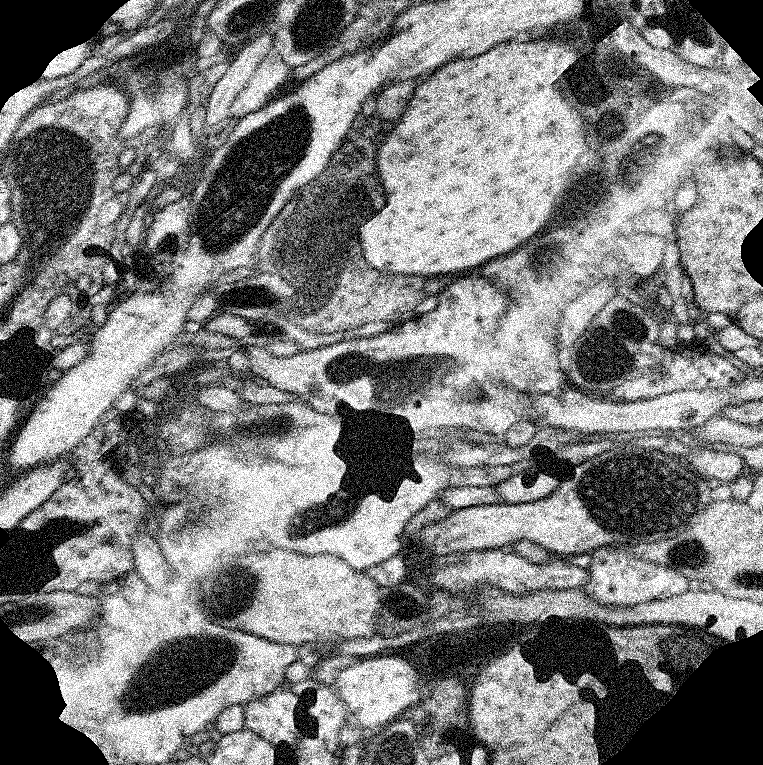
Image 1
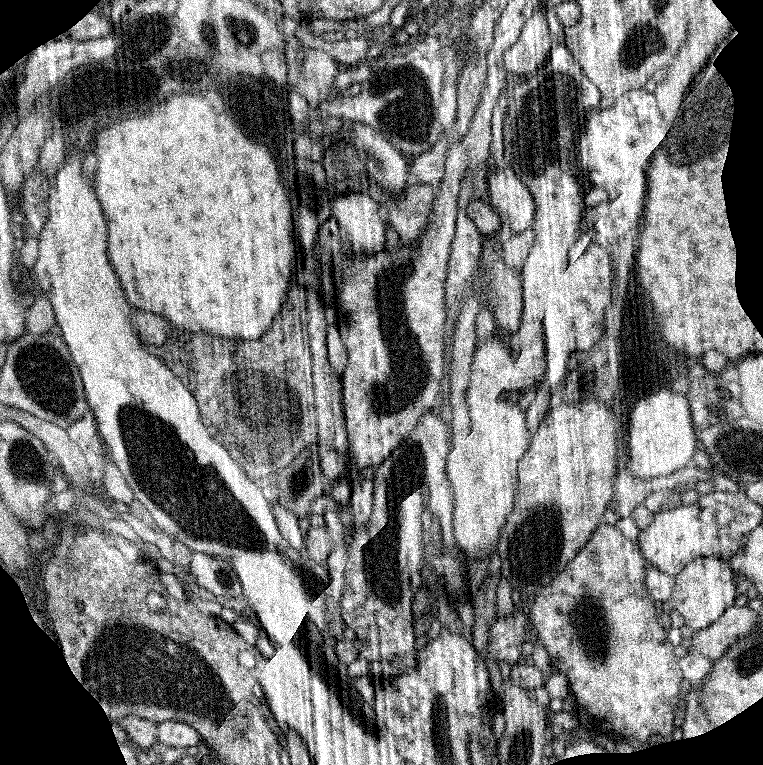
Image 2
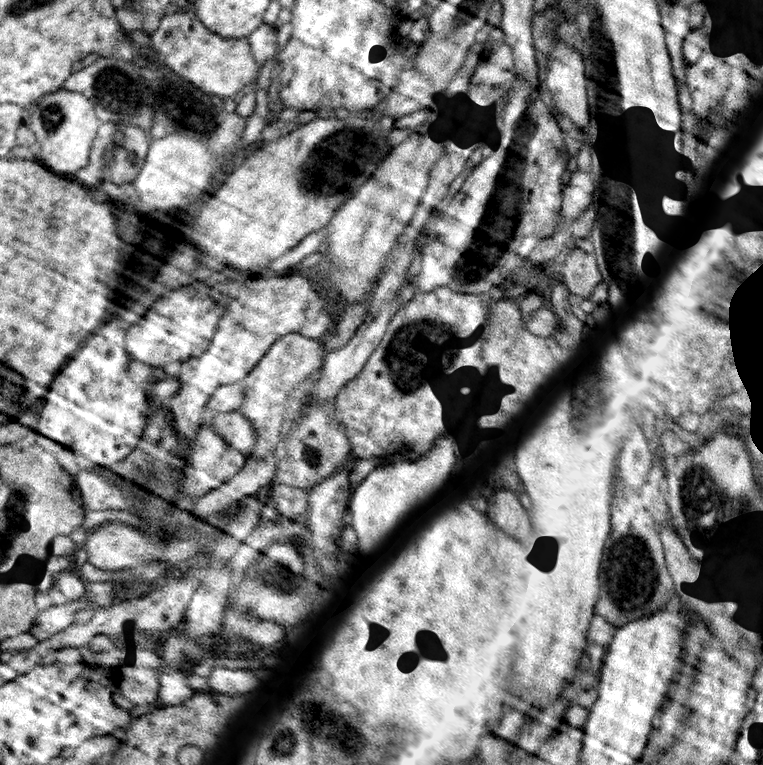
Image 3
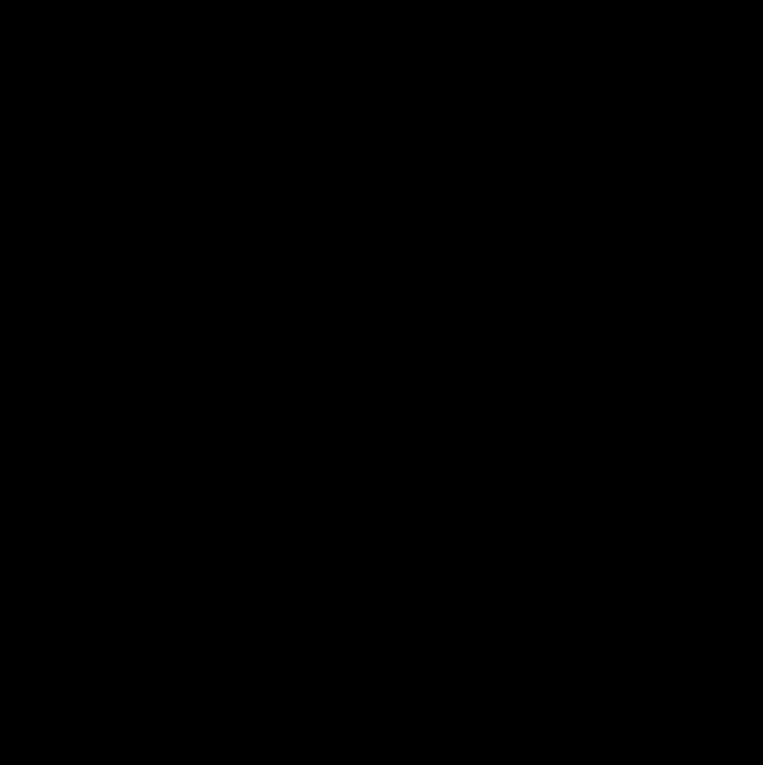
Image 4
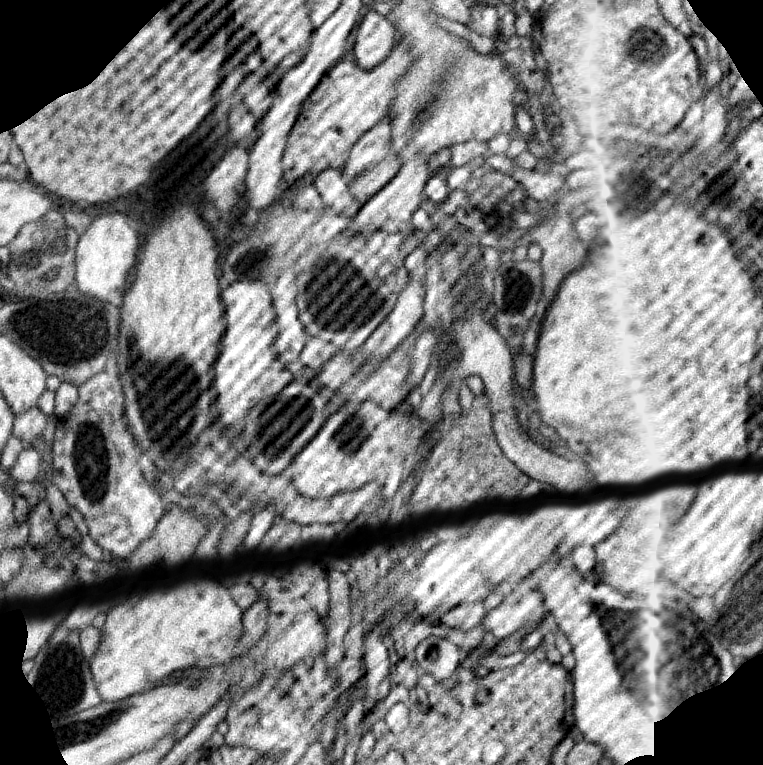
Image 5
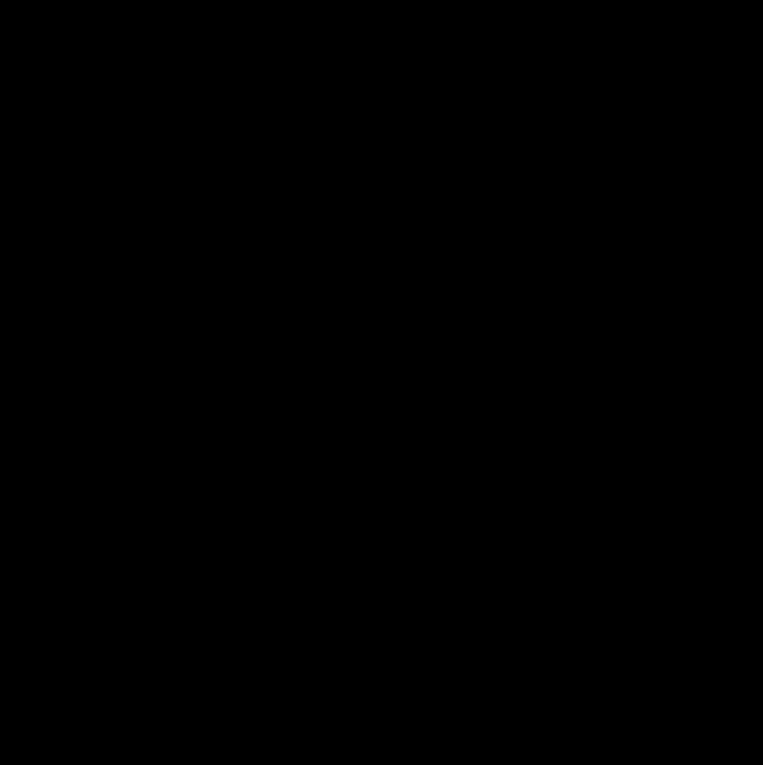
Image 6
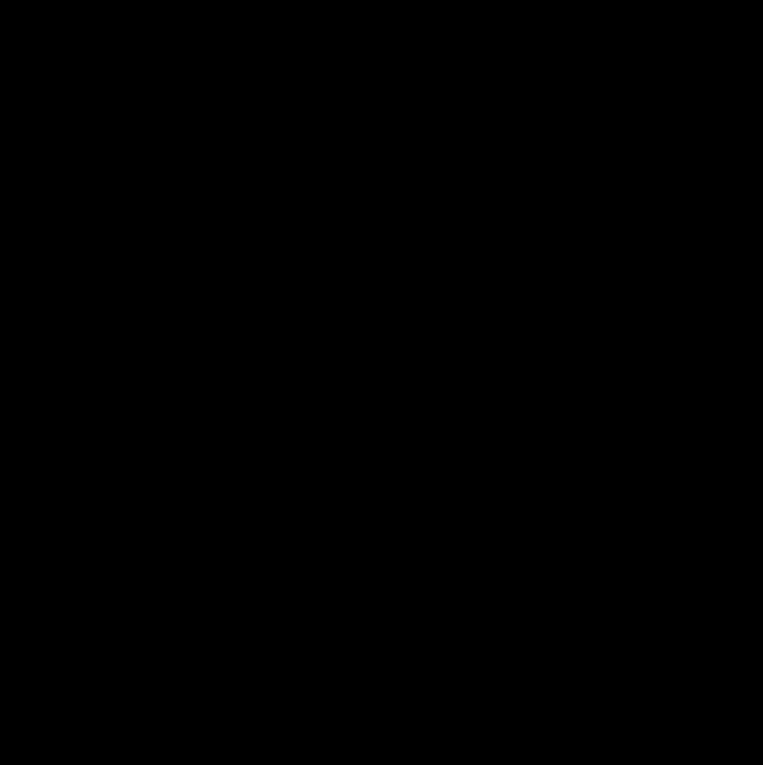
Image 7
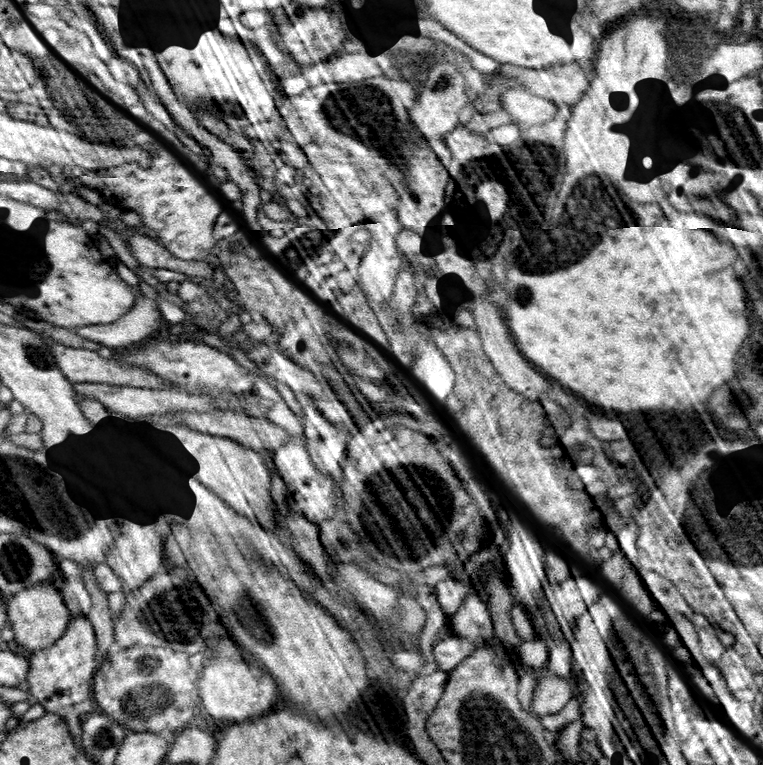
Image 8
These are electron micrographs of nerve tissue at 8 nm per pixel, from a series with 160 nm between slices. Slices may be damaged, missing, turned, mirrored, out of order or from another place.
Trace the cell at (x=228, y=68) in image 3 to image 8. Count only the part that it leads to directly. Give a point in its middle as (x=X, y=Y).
(x=60, y=676)

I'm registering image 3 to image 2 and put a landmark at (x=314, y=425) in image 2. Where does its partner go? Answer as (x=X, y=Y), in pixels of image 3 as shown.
(x=529, y=378)

